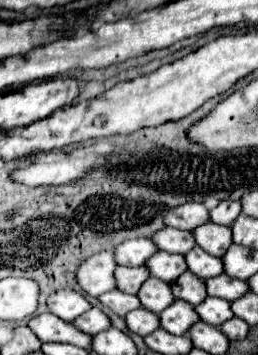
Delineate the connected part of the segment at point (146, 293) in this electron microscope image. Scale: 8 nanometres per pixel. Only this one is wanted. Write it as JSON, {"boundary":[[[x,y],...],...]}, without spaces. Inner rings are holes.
{"boundary":[[[147,278],[141,286],[141,290],[137,292],[137,298],[141,302],[143,308],[159,314],[163,312],[163,308],[167,308],[169,304],[173,304],[173,296],[171,296],[171,288],[167,282],[163,280],[155,280],[155,278]]]}

